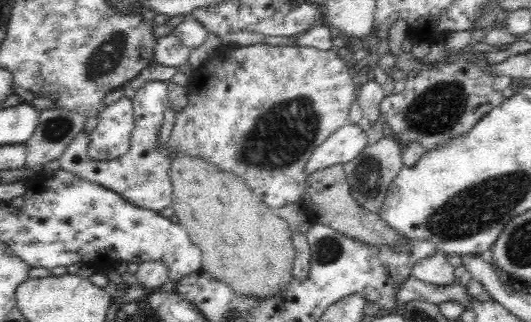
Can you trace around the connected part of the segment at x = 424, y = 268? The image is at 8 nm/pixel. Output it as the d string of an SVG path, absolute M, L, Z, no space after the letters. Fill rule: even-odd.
M442 252L427 256L413 265L411 275L421 282L435 286L449 286L454 283L453 268Z

